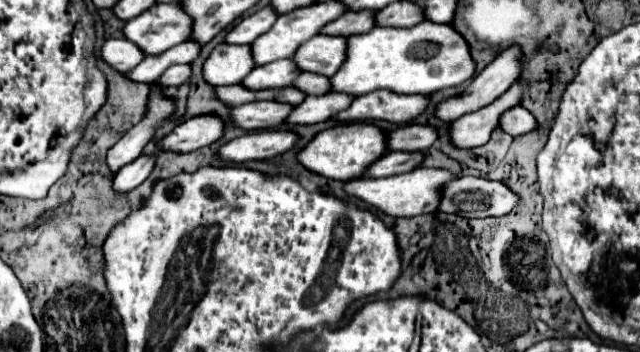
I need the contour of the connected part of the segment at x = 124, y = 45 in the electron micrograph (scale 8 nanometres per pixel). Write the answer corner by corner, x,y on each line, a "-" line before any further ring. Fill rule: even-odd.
108,39
102,47
102,57
114,69
118,69
122,73
128,73
128,69
134,69
134,65
138,65
146,55
132,41

